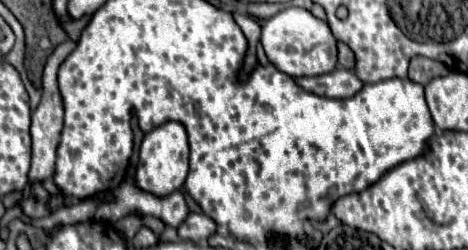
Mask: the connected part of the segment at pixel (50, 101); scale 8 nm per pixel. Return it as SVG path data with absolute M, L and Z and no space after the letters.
M72 40L62 42L60 46L56 46L56 50L50 54L46 68L44 68L44 78L42 78L42 100L40 106L32 112L32 124L30 124L30 136L32 136L32 166L28 172L28 182L44 182L48 178L54 176L56 172L56 148L60 144L60 132L62 132L62 122L64 122L64 108L62 108L62 98L58 92L58 82L56 82L56 74L60 64L74 52L76 44Z

